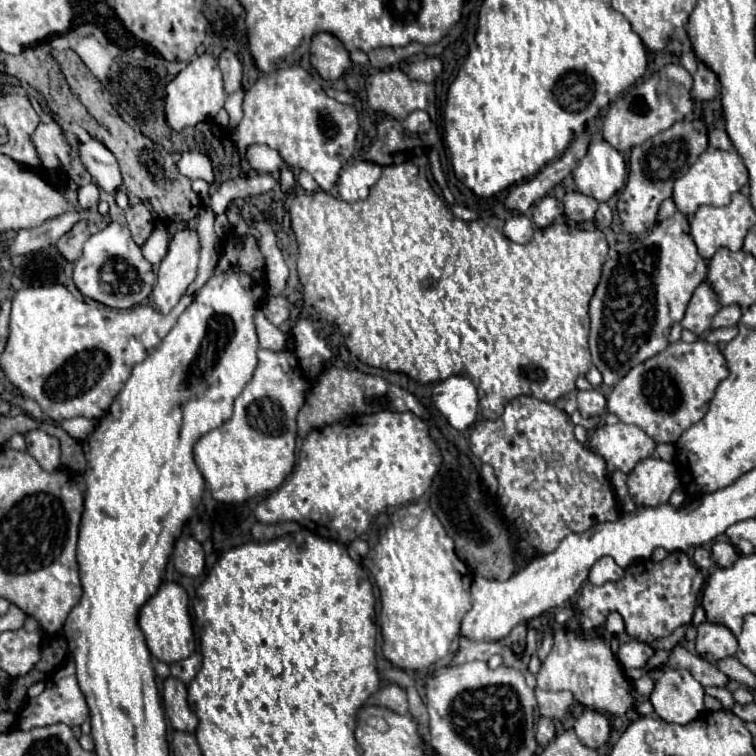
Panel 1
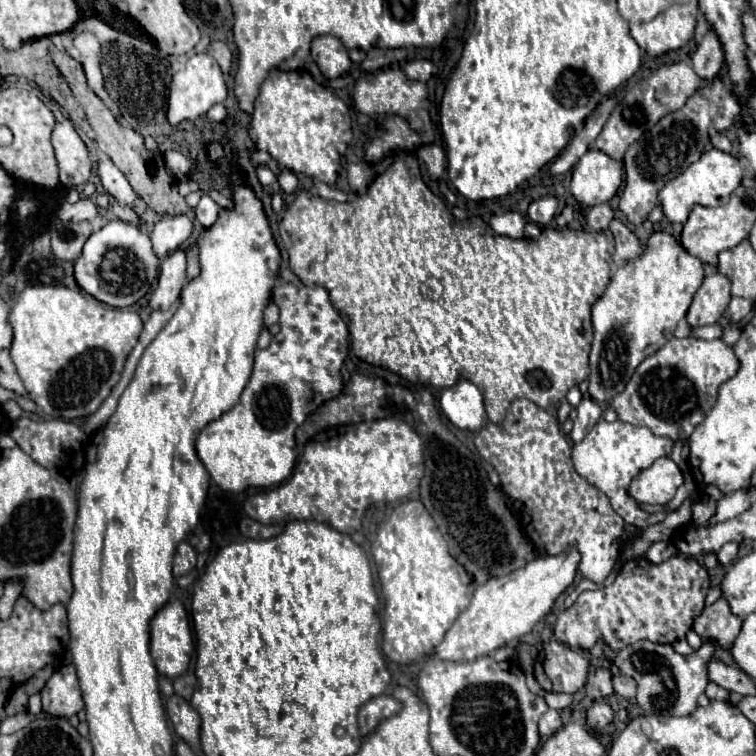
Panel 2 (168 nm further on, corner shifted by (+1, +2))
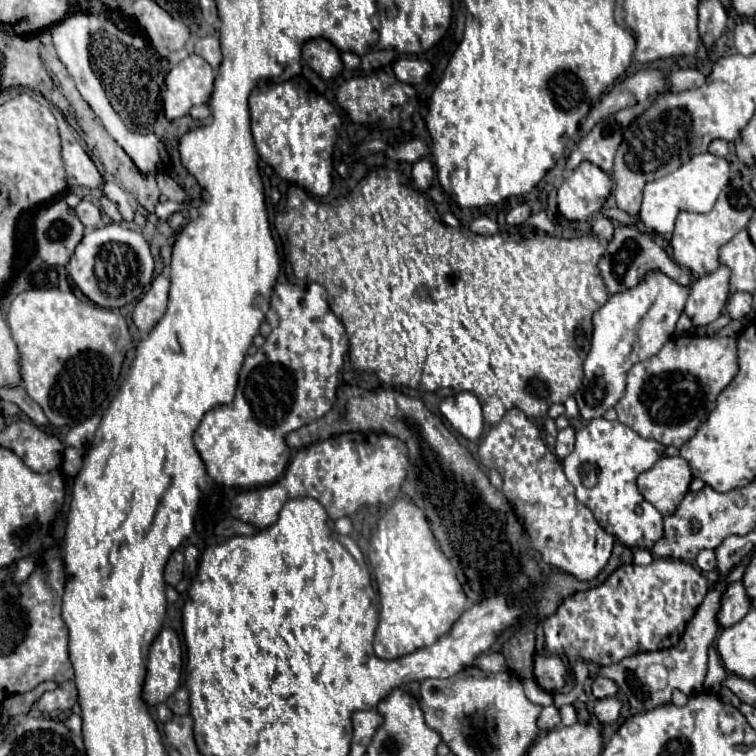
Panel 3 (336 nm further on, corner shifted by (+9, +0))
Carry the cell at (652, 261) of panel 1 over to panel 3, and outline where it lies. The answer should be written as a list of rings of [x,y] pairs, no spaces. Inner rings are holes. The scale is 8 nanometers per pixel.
[[[649,271],[649,275],[645,275],[637,287],[609,295],[607,303],[593,313],[593,339],[591,351],[583,363],[583,387],[575,393],[583,419],[591,421],[601,417],[623,397],[629,369],[637,361],[657,355],[657,351],[671,339],[689,291],[689,287],[673,283],[673,279],[669,279],[669,275],[661,275],[661,271]]]

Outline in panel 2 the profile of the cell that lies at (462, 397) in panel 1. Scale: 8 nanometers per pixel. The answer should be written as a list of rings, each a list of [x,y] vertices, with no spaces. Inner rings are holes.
[[[461,379],[457,385],[443,389],[439,405],[455,427],[469,431],[479,431],[483,427],[483,395],[471,381]]]

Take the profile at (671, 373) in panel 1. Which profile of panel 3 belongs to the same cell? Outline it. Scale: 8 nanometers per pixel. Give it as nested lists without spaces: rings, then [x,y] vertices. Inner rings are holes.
[[[681,335],[669,339],[663,349],[635,363],[627,375],[625,395],[615,405],[617,421],[637,431],[643,439],[681,447],[715,407],[717,395],[737,375],[735,337]]]

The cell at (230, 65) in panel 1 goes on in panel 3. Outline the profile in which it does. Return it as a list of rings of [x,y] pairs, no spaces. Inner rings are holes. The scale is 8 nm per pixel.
[[[203,37],[195,43],[195,53],[201,55],[215,71],[221,65],[221,47],[219,47],[219,39],[217,37]]]

